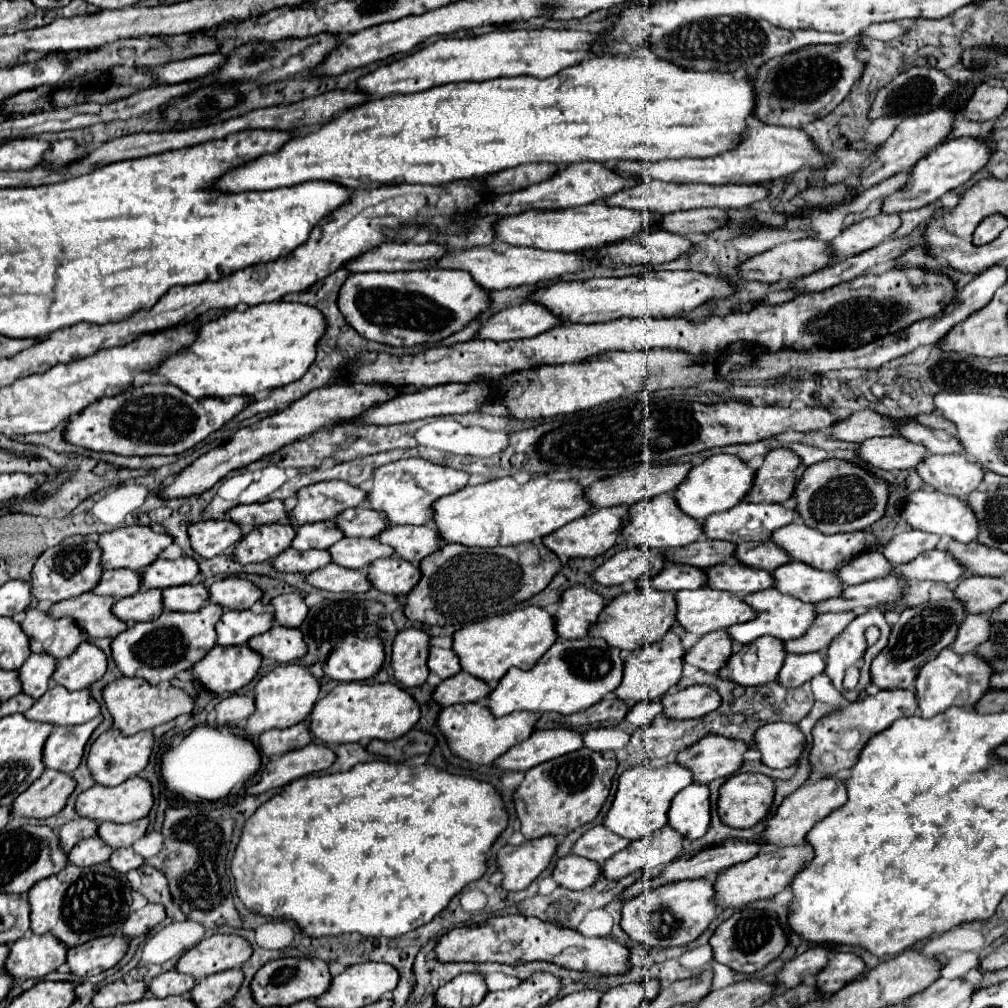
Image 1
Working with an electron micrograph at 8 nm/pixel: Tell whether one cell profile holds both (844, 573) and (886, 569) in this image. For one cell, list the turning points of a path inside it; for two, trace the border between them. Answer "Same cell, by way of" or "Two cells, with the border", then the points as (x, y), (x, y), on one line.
Same cell, by way of (852, 573)

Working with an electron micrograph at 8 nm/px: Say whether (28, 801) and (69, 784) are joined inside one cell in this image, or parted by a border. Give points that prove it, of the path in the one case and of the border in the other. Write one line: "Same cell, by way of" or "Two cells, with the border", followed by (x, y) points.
Same cell, by way of (39, 797), (61, 779)

